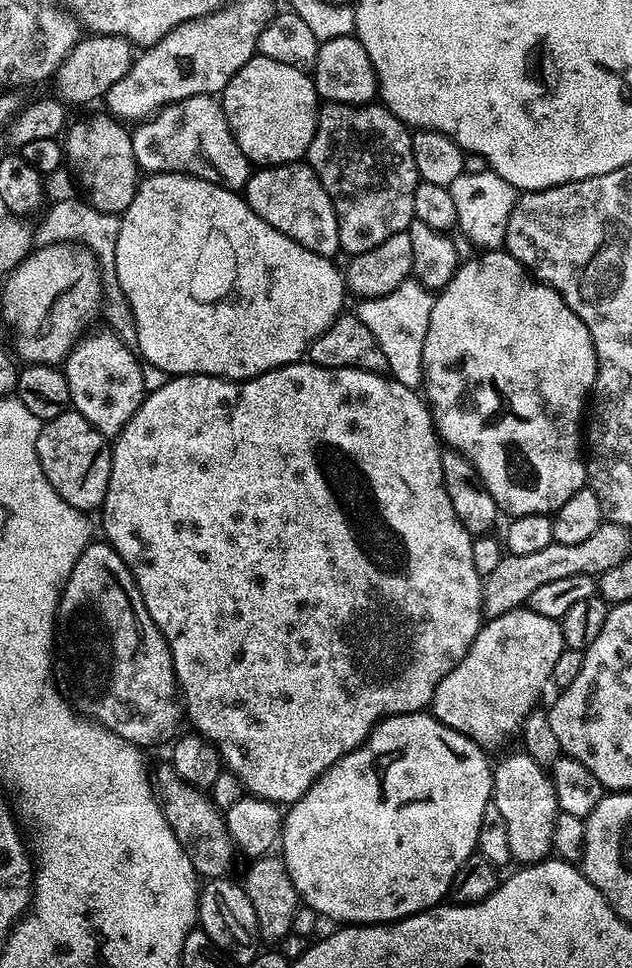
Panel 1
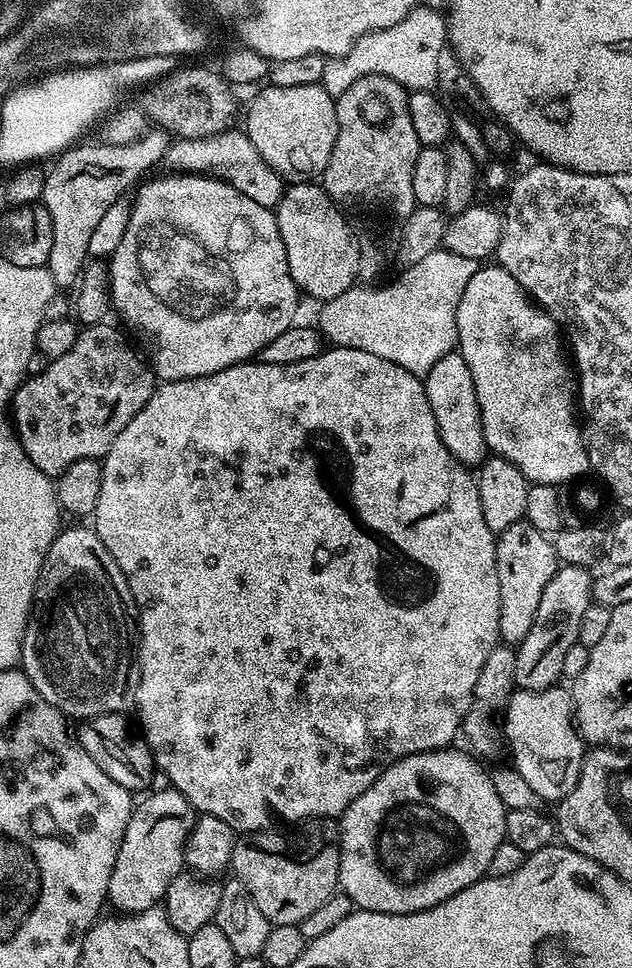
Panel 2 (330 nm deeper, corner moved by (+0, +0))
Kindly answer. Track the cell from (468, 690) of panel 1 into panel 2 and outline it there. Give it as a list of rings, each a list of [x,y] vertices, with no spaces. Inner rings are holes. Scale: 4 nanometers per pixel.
[[[528,520],[514,522],[505,532],[499,533],[496,542],[496,565],[498,566],[498,594],[500,595],[500,640],[509,646],[518,646],[534,618],[538,614],[538,601],[542,599],[542,590],[546,582],[554,578],[558,567],[556,551],[551,539],[542,530],[534,530]]]

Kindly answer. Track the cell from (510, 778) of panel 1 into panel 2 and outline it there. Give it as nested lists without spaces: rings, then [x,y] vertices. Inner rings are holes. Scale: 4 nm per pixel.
[[[503,642],[497,643],[482,666],[482,674],[478,674],[478,682],[472,691],[472,705],[469,706],[462,725],[462,736],[468,739],[467,747],[471,755],[481,761],[489,762],[503,752],[505,755],[506,741],[498,717],[508,707],[508,700],[516,687],[516,648]]]

